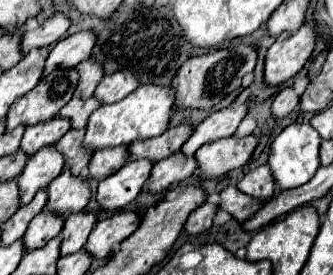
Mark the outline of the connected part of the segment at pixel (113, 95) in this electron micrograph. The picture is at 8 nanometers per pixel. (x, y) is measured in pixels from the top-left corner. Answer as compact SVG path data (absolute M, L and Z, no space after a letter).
M115 71L113 75L107 75L107 77L101 79L93 97L101 105L109 105L109 103L117 103L117 101L125 99L137 87L139 87L139 81L133 77L133 73Z

